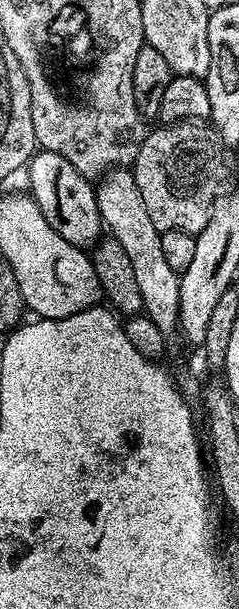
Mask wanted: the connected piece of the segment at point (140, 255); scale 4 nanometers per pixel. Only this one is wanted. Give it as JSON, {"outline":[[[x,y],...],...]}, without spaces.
{"outline":[[[109,175],[103,179],[102,186],[95,191],[98,215],[101,218],[103,231],[107,237],[120,244],[136,282],[141,296],[143,313],[155,324],[163,334],[177,329],[179,325],[179,282],[177,271],[164,264],[163,253],[160,252],[160,234],[142,211],[142,203],[138,194],[130,189],[124,179]]]}

